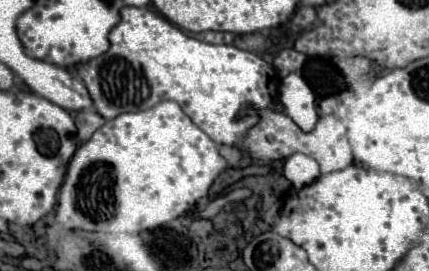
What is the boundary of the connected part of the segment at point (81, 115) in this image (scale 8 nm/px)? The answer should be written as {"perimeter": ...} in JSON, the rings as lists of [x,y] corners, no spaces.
{"perimeter":[[[87,108],[87,110],[79,110],[75,116],[75,126],[77,126],[77,134],[79,134],[79,142],[87,142],[87,138],[91,138],[91,134],[103,126],[103,118],[97,114],[95,108]]]}

